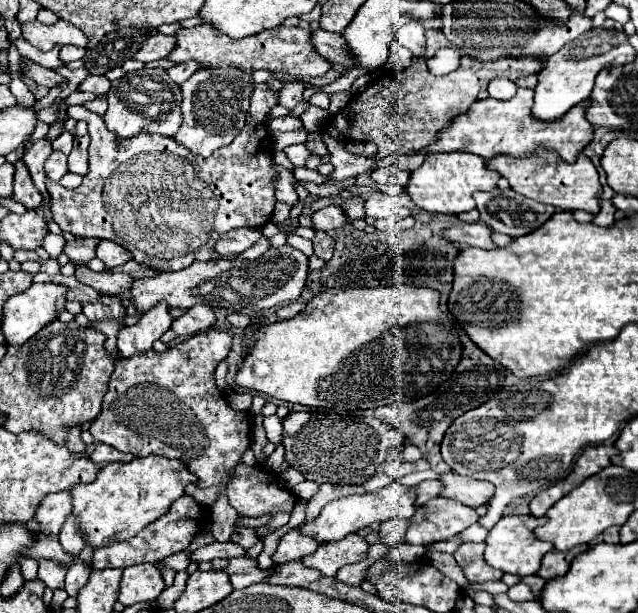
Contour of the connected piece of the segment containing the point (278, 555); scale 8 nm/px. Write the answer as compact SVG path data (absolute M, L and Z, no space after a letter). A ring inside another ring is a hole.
M289 530L279 540L279 546L277 546L277 550L273 552L271 558L273 558L273 564L279 566L279 564L285 564L285 562L291 562L291 560L301 560L303 556L313 554L317 548L319 548L317 540L303 536L297 530Z

